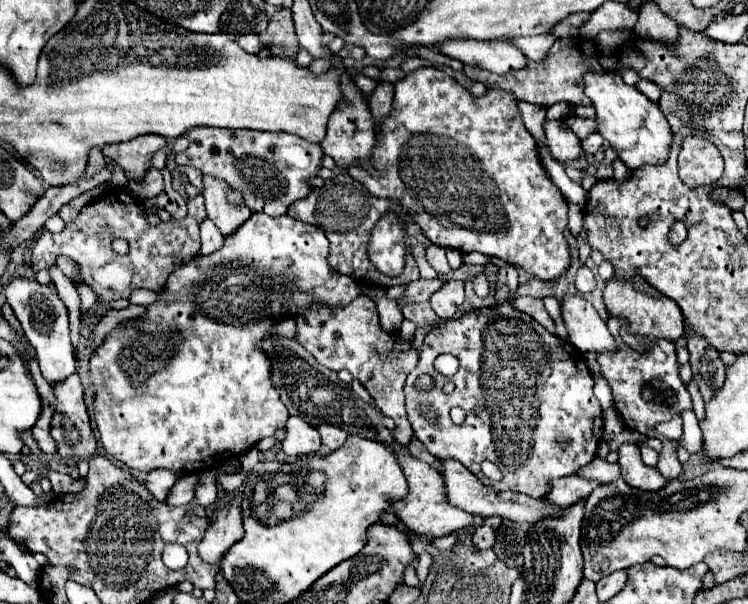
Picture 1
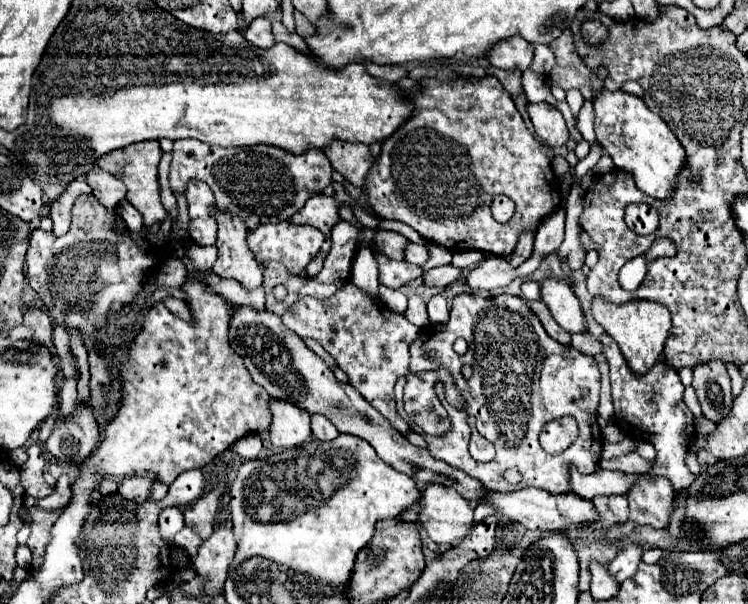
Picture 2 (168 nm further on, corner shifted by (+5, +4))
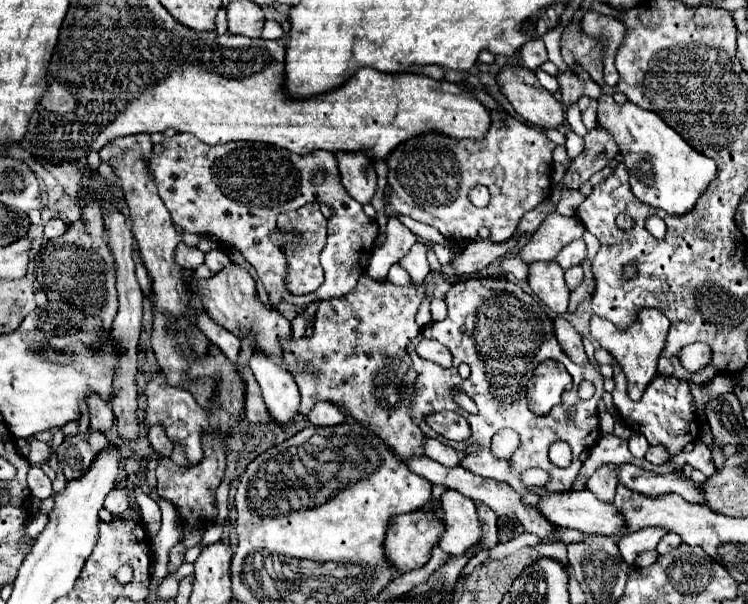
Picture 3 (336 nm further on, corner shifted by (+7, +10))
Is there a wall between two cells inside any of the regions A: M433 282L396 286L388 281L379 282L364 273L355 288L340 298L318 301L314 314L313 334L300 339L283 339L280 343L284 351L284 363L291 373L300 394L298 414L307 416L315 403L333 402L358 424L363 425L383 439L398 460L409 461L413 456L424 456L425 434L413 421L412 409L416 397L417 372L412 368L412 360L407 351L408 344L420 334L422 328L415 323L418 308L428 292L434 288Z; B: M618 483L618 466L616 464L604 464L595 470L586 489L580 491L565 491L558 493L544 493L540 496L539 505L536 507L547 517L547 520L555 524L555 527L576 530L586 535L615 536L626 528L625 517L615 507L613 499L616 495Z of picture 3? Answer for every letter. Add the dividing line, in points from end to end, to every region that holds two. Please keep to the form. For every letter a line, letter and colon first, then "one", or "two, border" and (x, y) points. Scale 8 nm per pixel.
A: one
B: two, border (586, 489), (592, 491), (601, 499), (612, 502)

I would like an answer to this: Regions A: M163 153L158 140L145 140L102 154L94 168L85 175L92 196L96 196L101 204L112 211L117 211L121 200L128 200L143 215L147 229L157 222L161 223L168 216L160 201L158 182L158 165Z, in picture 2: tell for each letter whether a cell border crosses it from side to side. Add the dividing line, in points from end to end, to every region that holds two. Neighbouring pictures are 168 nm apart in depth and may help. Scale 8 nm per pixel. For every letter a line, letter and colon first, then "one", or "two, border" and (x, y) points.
A: two, border (96, 165), (108, 170), (124, 184), (126, 187), (126, 198)

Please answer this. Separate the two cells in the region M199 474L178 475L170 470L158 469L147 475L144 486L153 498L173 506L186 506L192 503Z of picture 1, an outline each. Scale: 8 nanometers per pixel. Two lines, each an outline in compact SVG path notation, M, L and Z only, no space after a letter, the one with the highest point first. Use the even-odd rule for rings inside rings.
M158 469L150 472L143 484L153 498L162 502L166 500L170 489L175 486L177 480L179 480L179 475L176 472Z
M187 473L179 475L179 480L176 481L175 486L170 489L168 497L165 502L173 506L186 506L192 503L194 498L194 491L199 481L199 474Z

